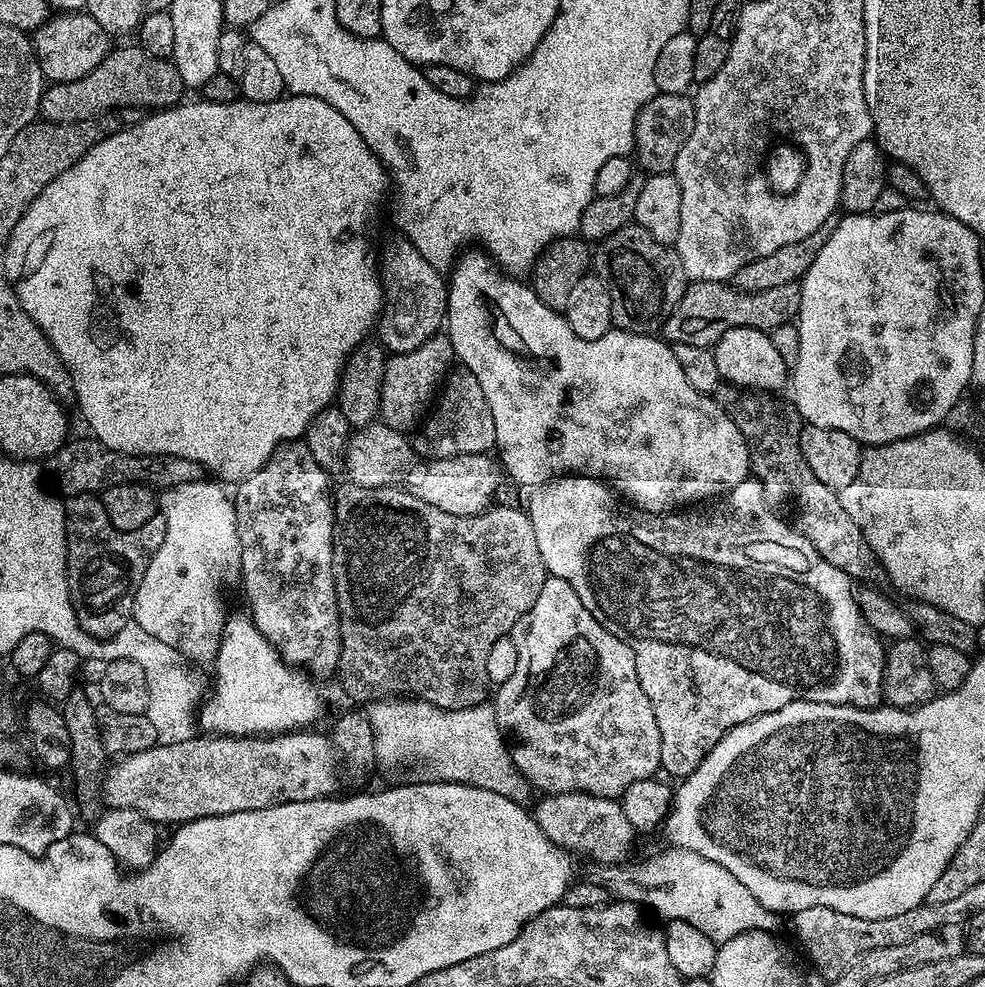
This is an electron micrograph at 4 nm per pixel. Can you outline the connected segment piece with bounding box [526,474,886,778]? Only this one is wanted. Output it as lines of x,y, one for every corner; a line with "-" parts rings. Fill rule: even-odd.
556,476
544,484
535,485
529,492
532,493
528,496
526,511
530,522
534,522
534,535
545,573
570,582
570,586
574,586
574,594
582,598
582,606
586,606
586,610
590,610
590,614
594,614
594,618
598,618
598,622
602,622
614,638
622,638
622,642
634,650
638,682
642,682
642,690
646,690
646,698
650,698
654,718
658,721
658,734
662,738
660,767
665,773
668,771
675,778
689,776
731,728
762,714
782,710
782,706
790,706
790,702
805,700
819,704
849,704
851,708
875,708
881,703
886,648
881,637
872,631
858,610
852,577
836,566
830,566
830,562
821,558
803,534
768,507
760,483
754,478
738,482
738,486
731,488
727,494
701,507
704,508
701,512
677,510
671,514
641,512
639,508
621,502
605,481
595,480
593,476

